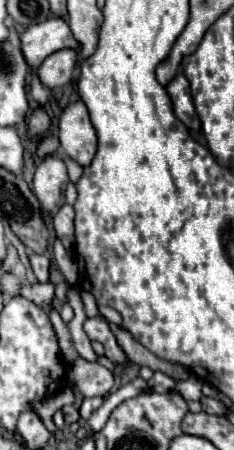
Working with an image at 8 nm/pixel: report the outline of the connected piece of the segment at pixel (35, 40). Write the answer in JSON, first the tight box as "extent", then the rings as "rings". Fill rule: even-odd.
{"extent":[21,16,79,72],"rings":[[[51,16],[49,20],[45,20],[41,24],[29,26],[21,34],[21,52],[23,52],[31,72],[37,72],[39,64],[49,54],[63,50],[63,48],[79,50],[79,44],[75,42],[75,38],[63,18]]]}

